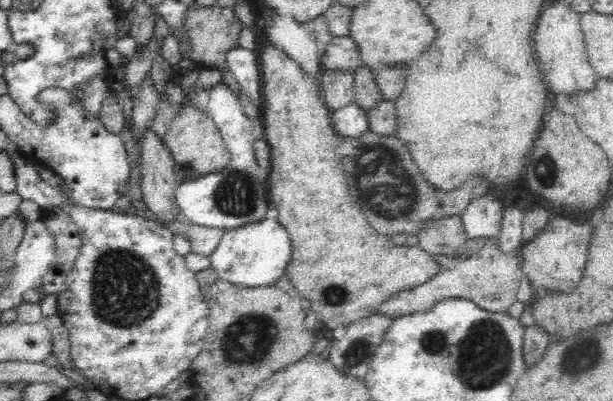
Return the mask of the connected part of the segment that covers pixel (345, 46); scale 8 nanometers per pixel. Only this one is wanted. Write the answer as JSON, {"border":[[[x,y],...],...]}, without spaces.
{"border":[[[350,35],[332,37],[320,61],[325,70],[354,71],[361,64],[359,47]]]}

